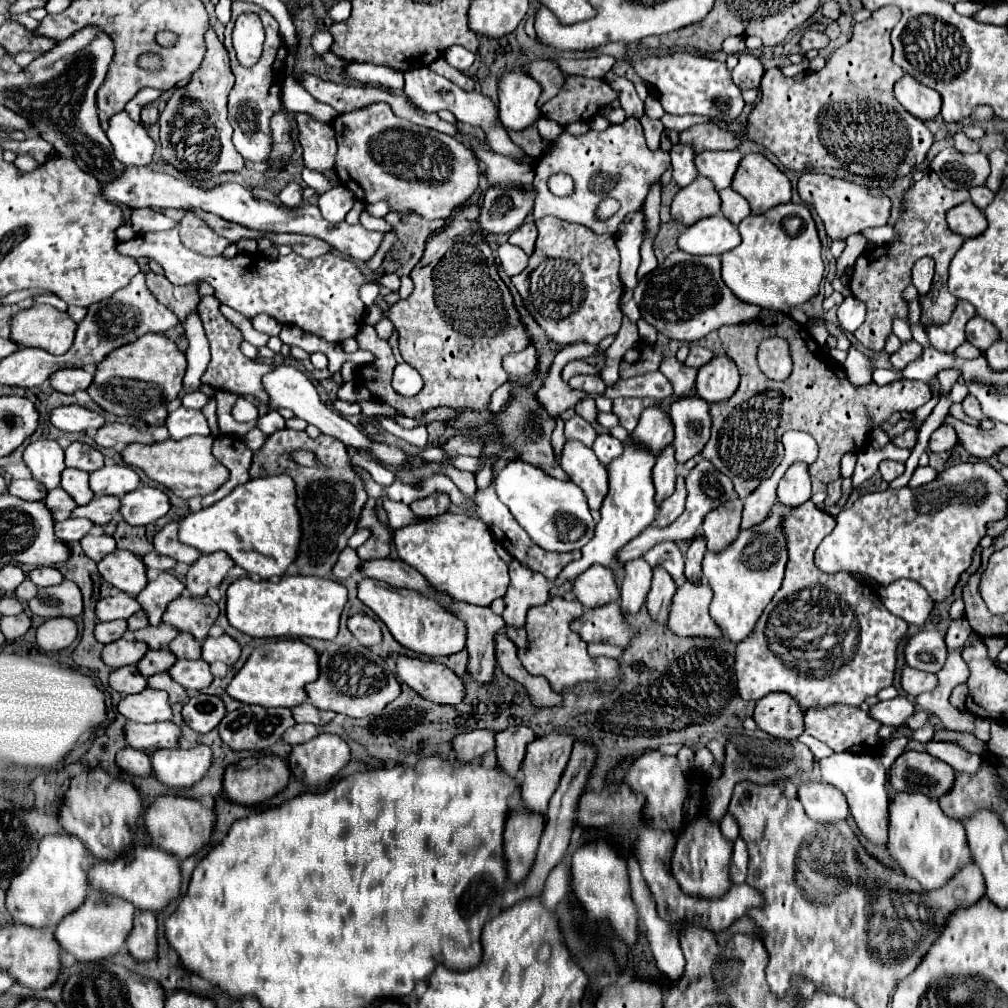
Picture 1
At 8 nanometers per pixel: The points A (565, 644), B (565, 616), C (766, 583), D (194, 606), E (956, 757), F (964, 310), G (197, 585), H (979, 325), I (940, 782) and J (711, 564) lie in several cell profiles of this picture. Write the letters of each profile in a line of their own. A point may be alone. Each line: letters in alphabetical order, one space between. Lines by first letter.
A B
C J
D
E
F
G
H
I

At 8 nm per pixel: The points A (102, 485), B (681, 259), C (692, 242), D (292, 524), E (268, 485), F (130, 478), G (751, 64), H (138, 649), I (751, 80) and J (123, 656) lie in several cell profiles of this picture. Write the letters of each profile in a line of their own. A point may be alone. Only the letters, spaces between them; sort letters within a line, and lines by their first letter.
A F
B
C
D E
G I
H J

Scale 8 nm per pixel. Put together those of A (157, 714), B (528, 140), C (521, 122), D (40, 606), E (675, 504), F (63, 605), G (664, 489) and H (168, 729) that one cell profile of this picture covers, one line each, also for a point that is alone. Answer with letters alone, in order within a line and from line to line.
A
B
C
D F
E
G
H

